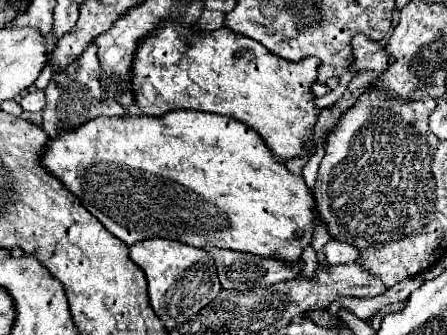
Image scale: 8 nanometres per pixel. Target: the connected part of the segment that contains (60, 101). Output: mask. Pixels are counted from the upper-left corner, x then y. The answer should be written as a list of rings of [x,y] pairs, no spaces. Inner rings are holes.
[[[90,44],[84,54],[70,64],[64,72],[52,76],[46,92],[46,106],[42,110],[42,128],[50,138],[56,138],[58,132],[70,132],[90,122],[98,116],[128,116],[128,110],[122,108],[118,102],[108,100],[100,86],[100,66],[96,58],[96,44]]]

